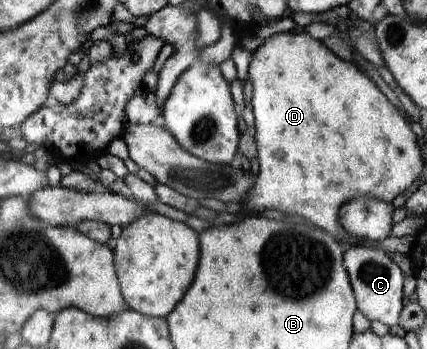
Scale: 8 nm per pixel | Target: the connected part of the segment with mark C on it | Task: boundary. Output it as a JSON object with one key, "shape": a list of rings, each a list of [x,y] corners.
{"shape":[[[363,245],[345,246],[343,266],[347,271],[356,300],[356,307],[371,321],[379,321],[391,328],[399,322],[399,314],[406,301],[403,297],[403,271],[387,253]]]}

